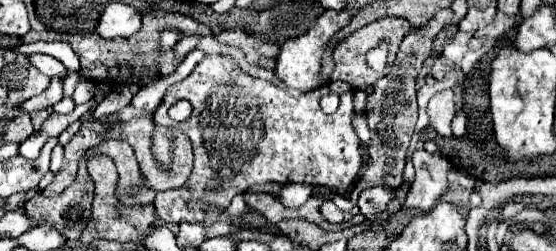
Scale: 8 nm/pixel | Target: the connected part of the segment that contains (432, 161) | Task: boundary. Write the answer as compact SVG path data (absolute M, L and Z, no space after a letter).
M421 149L413 153L413 165L417 175L401 209L413 207L429 211L447 189L449 161L441 151L427 153L425 149Z

